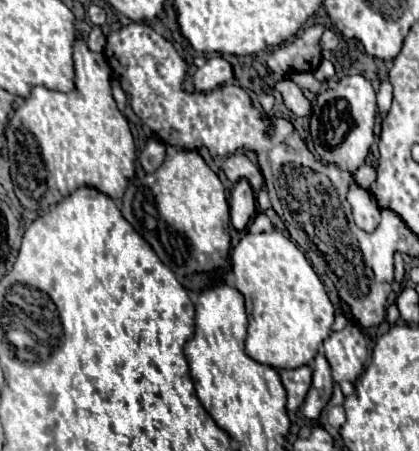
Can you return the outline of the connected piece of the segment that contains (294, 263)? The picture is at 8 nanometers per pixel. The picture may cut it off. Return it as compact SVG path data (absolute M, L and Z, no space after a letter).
M274 229L264 233L246 233L238 241L238 245L232 247L230 261L232 268L224 276L225 283L236 287L246 299L246 313L248 313L246 353L254 361L270 365L274 369L296 369L312 363L322 347L322 341L330 335L330 327L334 323L334 307L306 255L282 231Z

